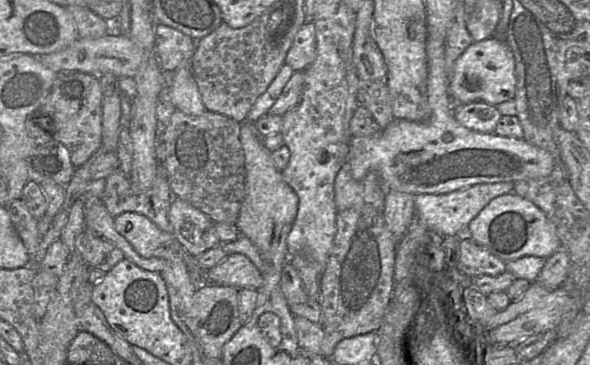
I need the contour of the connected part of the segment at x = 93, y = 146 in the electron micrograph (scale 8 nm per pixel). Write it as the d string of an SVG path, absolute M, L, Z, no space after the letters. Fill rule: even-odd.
M83 72L57 73L48 96L41 107L31 115L31 120L35 125L39 120L44 123L44 131L50 133L55 141L68 149L75 167L84 165L99 149L102 141L102 90L98 76Z

